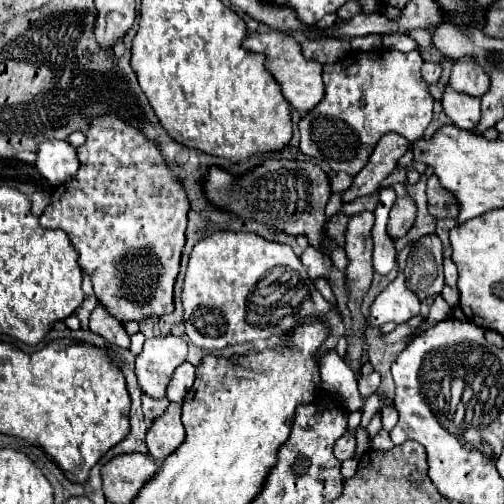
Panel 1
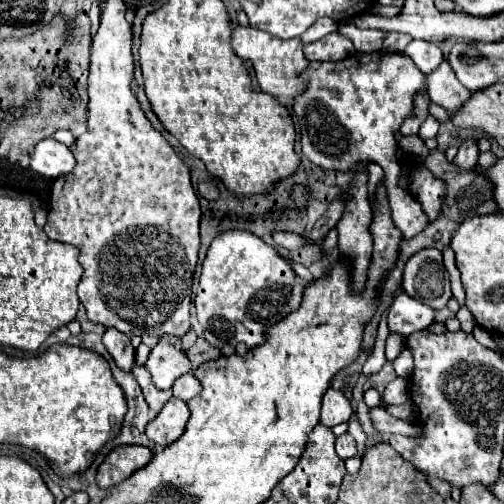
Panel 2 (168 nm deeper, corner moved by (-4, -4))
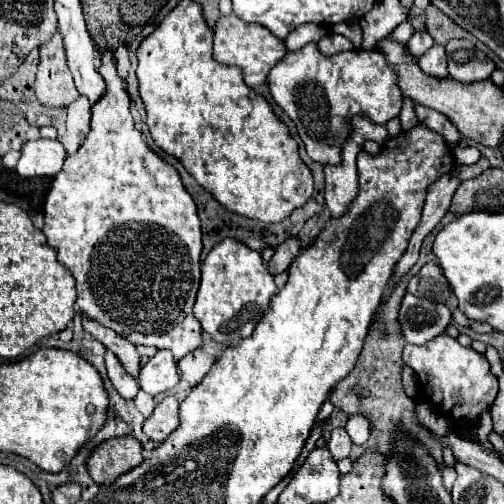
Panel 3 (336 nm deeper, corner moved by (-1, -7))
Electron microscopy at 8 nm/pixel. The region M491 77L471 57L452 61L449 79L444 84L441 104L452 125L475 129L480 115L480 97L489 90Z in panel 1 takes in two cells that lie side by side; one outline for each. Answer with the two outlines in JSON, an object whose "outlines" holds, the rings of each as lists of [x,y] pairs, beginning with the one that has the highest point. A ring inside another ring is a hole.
{"outlines":[[[[462,56],[462,59],[452,61],[447,83],[457,92],[483,97],[489,90],[491,77],[471,57]]],[[[447,82],[444,84],[441,104],[443,111],[451,119],[452,125],[463,130],[475,129],[480,115],[480,97],[468,96],[463,92],[457,92]]]]}

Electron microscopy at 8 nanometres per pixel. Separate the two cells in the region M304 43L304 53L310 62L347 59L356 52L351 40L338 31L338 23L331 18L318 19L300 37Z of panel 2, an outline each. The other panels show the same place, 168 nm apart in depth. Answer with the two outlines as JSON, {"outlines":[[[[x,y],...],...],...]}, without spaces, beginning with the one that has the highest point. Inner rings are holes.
{"outlines":[[[[324,17],[323,19],[316,20],[300,38],[304,45],[307,45],[320,38],[324,38],[327,34],[331,34],[334,31],[338,31],[338,23],[331,20],[331,18]]],[[[339,31],[331,32],[324,38],[304,45],[304,53],[310,62],[330,61],[338,63],[338,60],[347,59],[356,52],[351,40],[342,36]]]]}

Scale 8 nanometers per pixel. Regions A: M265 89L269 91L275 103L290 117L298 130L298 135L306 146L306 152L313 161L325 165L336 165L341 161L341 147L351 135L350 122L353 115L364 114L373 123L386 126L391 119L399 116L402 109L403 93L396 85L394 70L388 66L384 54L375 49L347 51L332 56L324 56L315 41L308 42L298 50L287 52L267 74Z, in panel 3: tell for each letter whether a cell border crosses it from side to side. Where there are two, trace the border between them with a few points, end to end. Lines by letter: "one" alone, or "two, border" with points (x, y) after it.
A: one

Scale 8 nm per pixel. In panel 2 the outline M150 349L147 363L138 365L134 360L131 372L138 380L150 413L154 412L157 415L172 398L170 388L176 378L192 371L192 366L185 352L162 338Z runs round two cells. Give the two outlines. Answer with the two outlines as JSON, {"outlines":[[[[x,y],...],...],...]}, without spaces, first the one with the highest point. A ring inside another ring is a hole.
{"outlines":[[[[159,339],[153,346],[145,364],[152,384],[159,390],[170,390],[177,377],[192,371],[187,354],[175,348],[174,344]]],[[[135,360],[131,372],[134,373],[135,379],[138,380],[139,387],[150,408],[150,413],[154,412],[156,415],[159,414],[163,406],[172,398],[172,390],[159,390],[159,388],[154,386],[145,365],[138,365]]]]}

